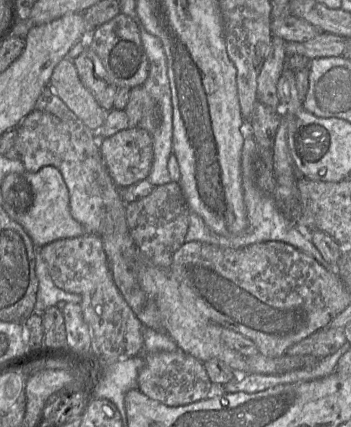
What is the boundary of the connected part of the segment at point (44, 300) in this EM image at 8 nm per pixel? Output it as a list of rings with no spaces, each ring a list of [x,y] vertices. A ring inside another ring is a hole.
[[[35,246],[35,272],[39,286],[33,313],[43,315],[46,309],[56,306],[60,301],[80,304],[82,298],[79,294],[64,291],[54,284],[47,265],[40,254],[40,249]]]

